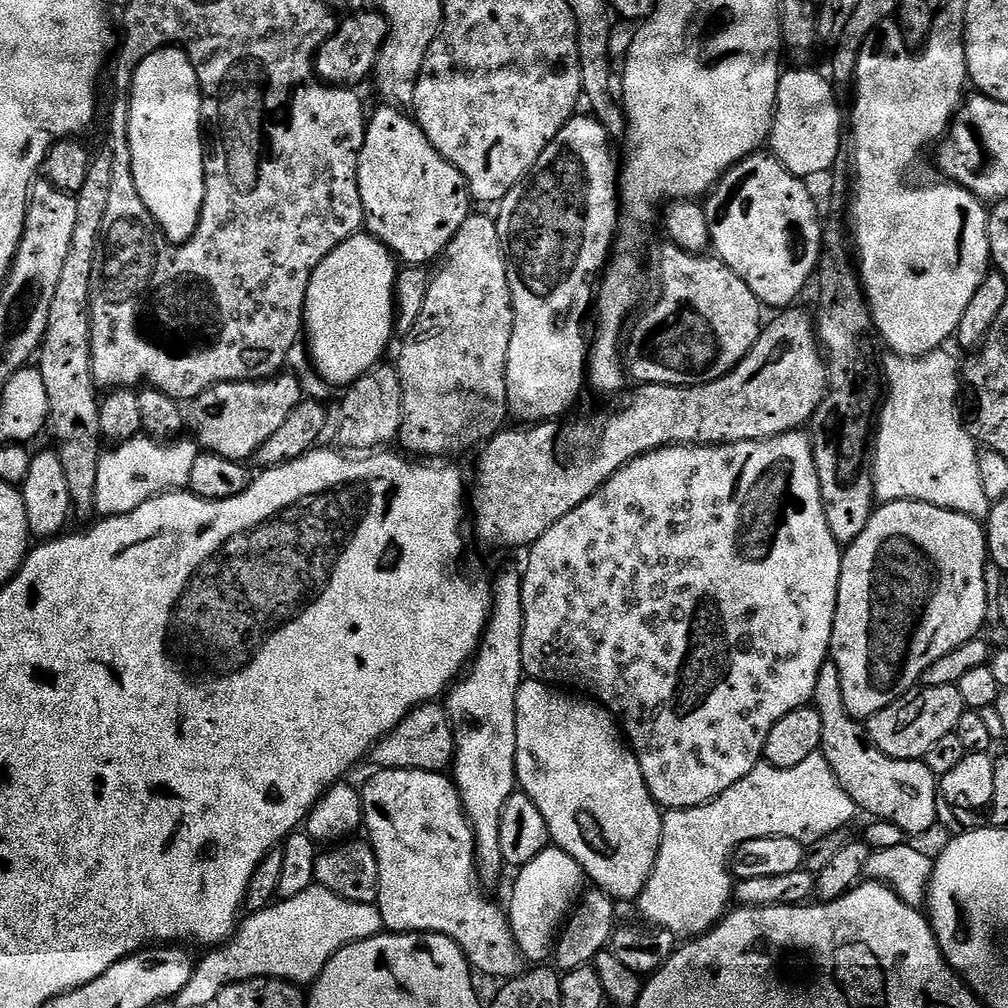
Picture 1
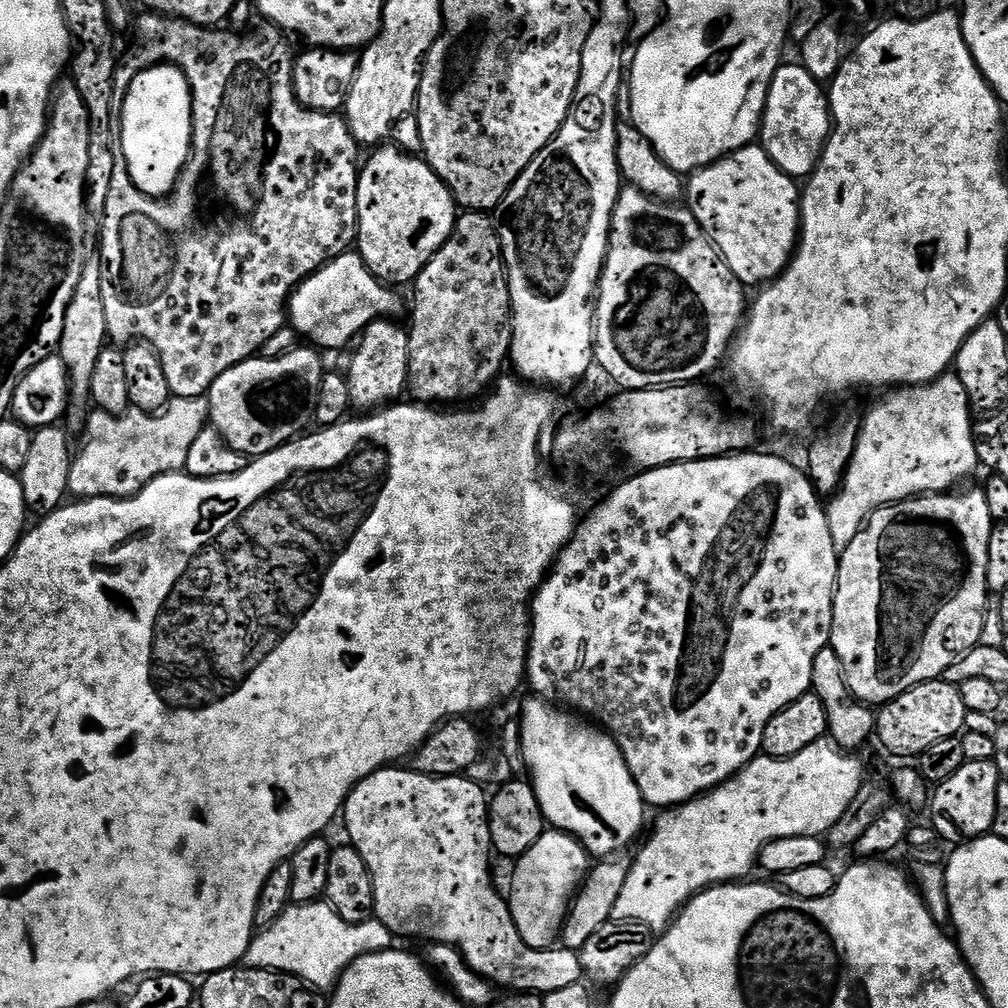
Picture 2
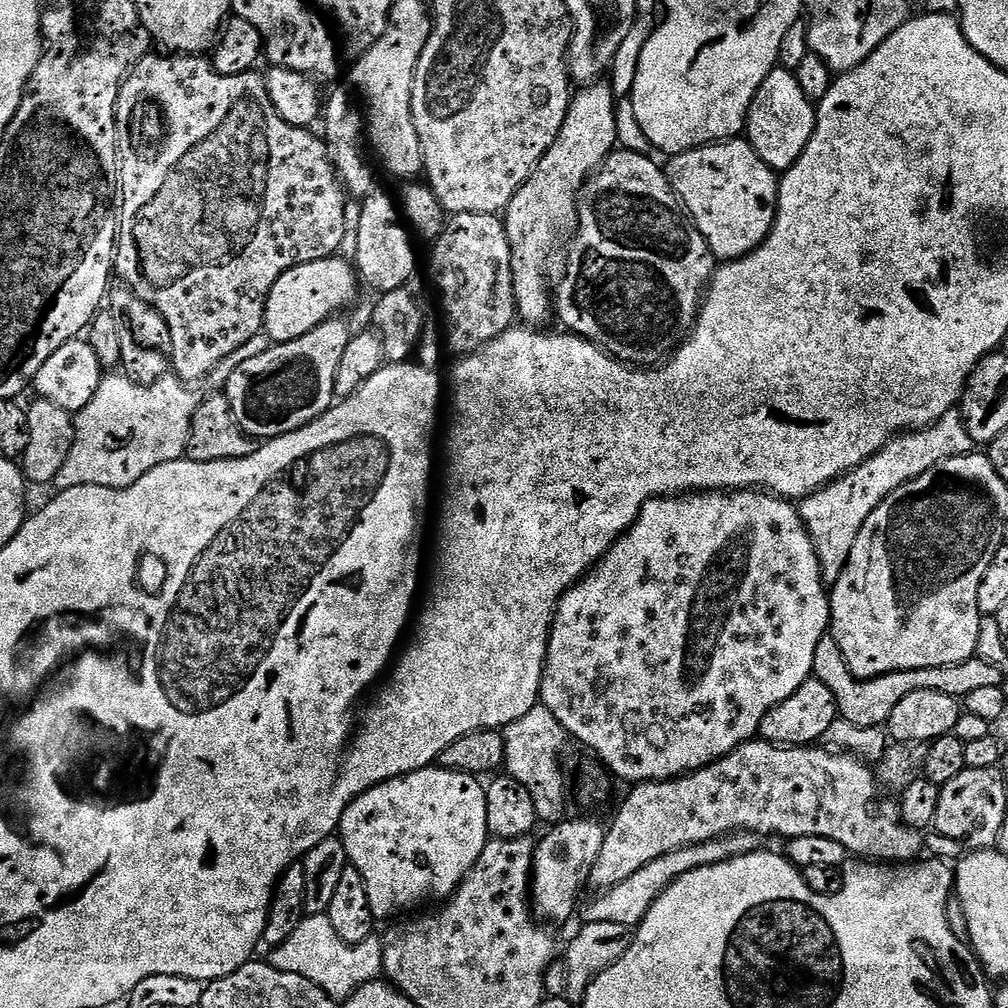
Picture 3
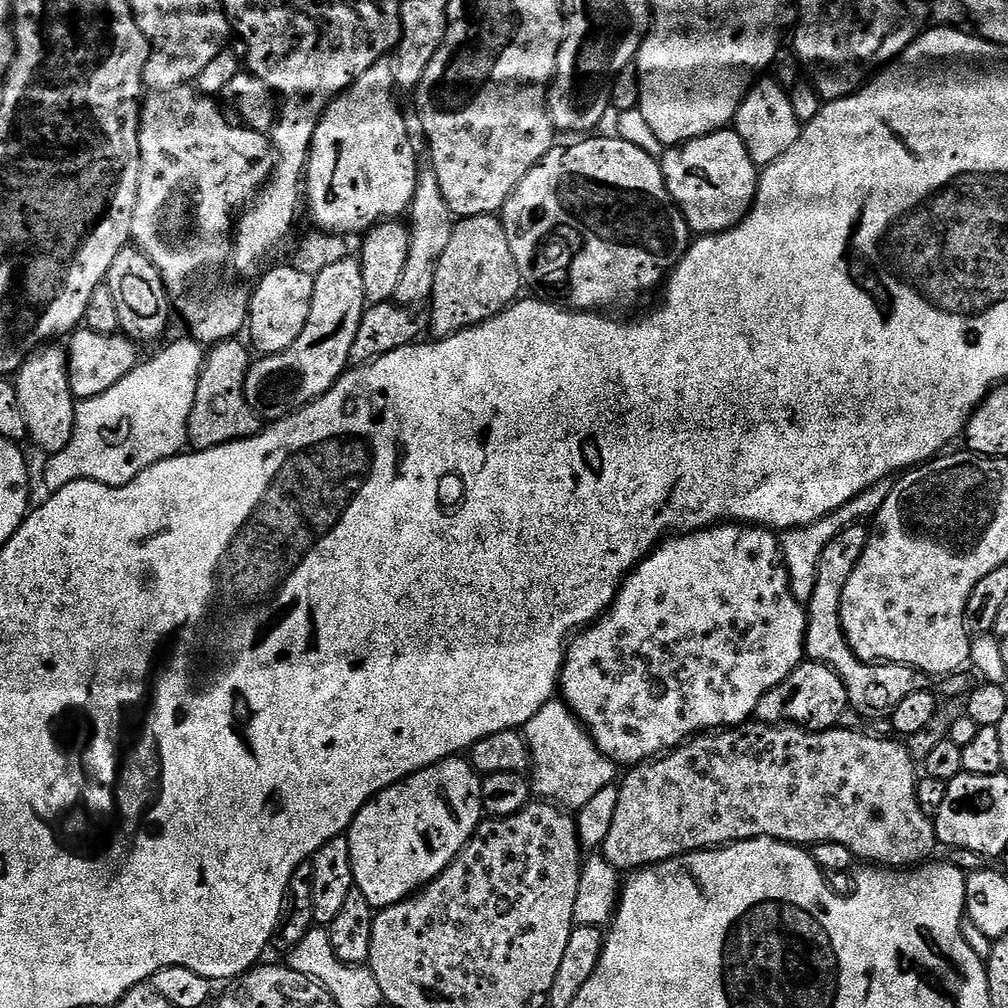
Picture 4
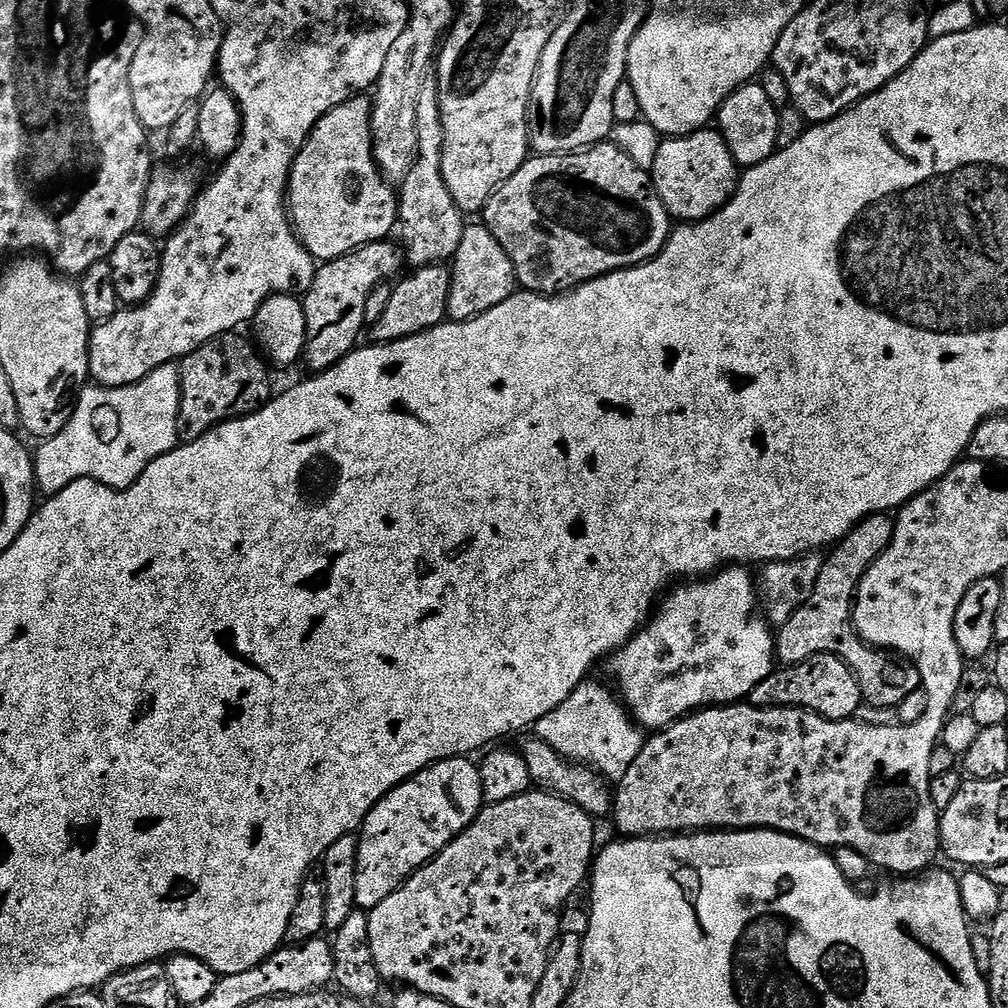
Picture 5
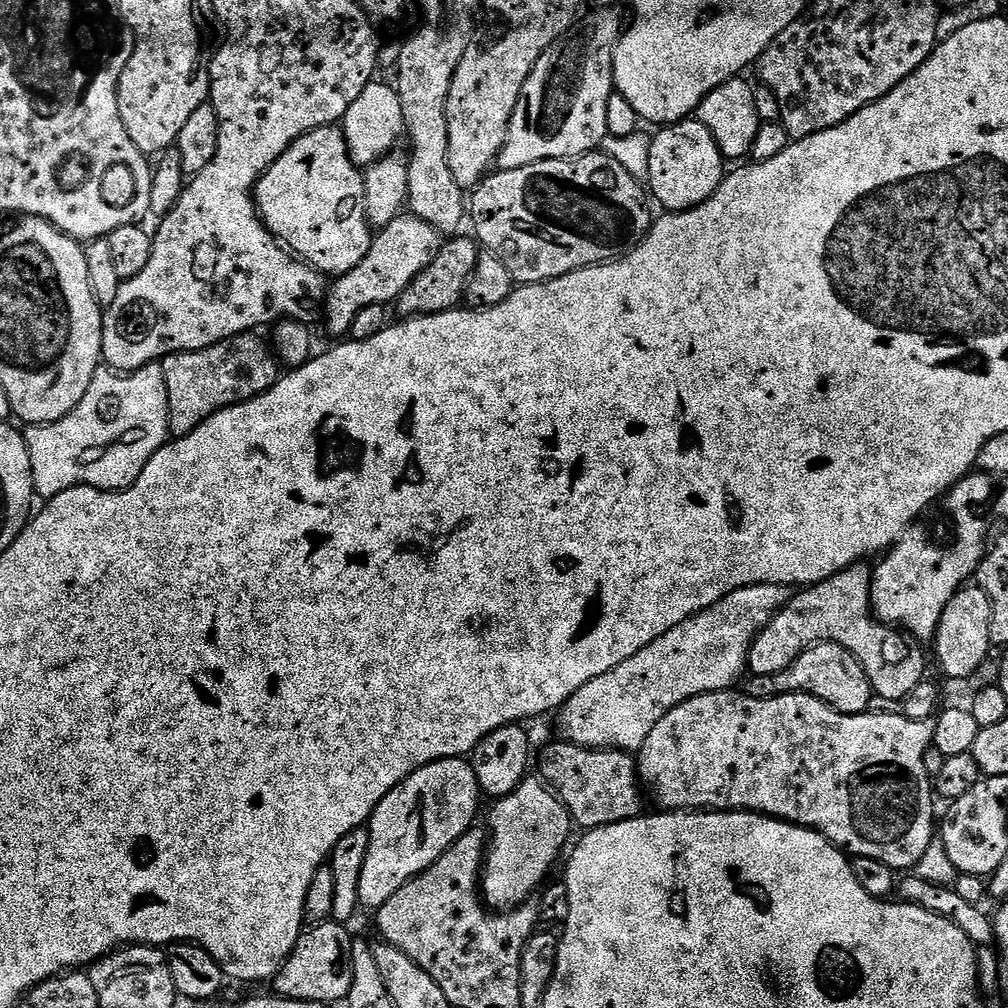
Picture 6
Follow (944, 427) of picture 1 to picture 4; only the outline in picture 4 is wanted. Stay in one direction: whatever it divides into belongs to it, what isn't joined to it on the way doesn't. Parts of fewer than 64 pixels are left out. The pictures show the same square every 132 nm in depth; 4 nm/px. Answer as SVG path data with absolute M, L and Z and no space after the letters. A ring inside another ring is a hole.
M888 482L875 484L873 488L866 489L858 498L846 502L846 506L826 514L826 518L808 524L805 528L789 528L780 536L780 552L784 555L790 590L794 594L794 598L798 598L800 604L806 606L810 602L810 598L814 598L814 586L818 586L818 562L822 550L826 550L830 538L834 538L834 534L846 530L851 524L867 521L867 516L868 519L875 517L882 502L886 502L891 489L892 484Z

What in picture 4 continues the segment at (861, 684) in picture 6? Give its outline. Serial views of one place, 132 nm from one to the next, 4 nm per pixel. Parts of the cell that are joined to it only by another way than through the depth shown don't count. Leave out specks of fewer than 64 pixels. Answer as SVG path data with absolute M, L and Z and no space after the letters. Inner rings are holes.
M805 659L804 663L799 664L785 680L778 682L778 686L774 686L774 690L770 690L770 694L762 697L762 702L758 702L756 707L755 719L761 724L799 726L810 732L825 732L828 729L835 729L840 724L842 714L849 711L849 708L846 686L842 686L842 678L838 678L835 670L816 660Z

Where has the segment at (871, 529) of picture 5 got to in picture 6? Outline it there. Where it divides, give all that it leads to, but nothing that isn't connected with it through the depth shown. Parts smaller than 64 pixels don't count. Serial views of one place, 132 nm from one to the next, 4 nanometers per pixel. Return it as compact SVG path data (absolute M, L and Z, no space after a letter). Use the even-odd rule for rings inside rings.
M857 562L821 584L797 591L791 602L756 636L748 651L751 675L778 674L814 645L837 644L858 658L875 695L902 702L925 679L925 645L907 632L876 619L872 610L873 569L868 566Z

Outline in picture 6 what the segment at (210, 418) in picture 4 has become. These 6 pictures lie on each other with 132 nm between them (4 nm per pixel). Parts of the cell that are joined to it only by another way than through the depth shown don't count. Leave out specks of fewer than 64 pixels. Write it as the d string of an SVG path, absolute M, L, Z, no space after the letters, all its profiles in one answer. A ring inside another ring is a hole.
M241 334L197 352L179 352L163 357L168 395L168 431L173 437L190 434L206 418L235 404L261 396L282 375L281 365L267 339L260 334Z

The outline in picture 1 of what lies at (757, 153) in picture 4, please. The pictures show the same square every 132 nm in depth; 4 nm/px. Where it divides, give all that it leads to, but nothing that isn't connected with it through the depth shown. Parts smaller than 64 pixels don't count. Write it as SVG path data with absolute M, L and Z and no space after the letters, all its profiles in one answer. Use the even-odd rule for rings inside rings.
M800 68L797 72L785 71L778 82L770 152L782 162L787 172L801 178L820 176L833 167L831 164L840 152L840 131L846 128L845 121L844 124L840 121L840 104L836 101L835 92L837 89L830 83L829 77L824 76Z

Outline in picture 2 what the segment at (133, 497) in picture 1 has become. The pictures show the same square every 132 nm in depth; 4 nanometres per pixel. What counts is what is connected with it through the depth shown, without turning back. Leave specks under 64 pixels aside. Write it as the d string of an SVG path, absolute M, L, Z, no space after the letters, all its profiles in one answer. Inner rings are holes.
M173 399L159 414L129 410L120 416L99 410L87 417L88 445L75 453L68 491L76 498L131 498L154 478L184 472L194 438L206 427L208 401Z

